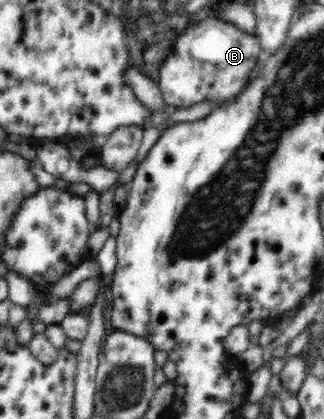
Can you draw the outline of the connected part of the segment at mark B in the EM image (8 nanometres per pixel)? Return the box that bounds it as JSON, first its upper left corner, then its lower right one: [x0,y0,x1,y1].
[157,16,261,108]

